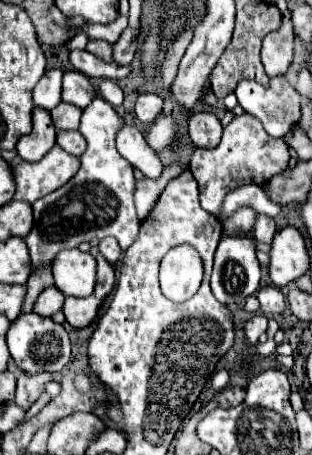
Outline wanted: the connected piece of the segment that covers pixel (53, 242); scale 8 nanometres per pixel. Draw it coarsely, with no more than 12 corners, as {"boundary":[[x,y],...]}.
{"boundary":[[99,95],[83,109],[81,169],[33,203],[33,270],[141,223],[123,117]]}

